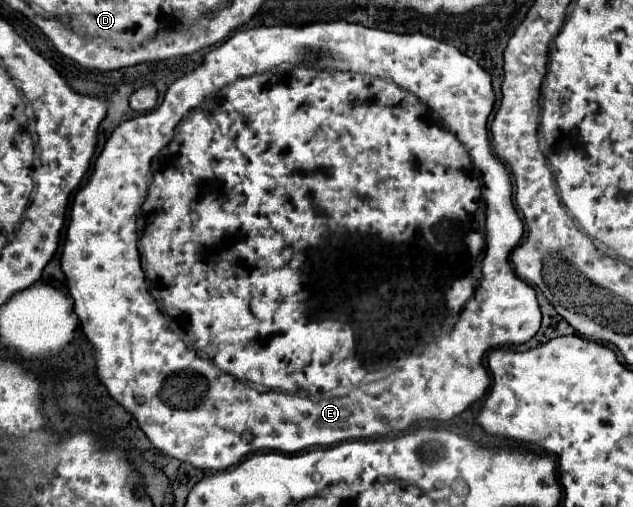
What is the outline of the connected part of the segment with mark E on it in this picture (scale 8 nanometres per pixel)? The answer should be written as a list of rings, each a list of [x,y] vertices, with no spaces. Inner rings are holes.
[[[338,20],[338,22],[320,22],[320,24],[306,24],[306,26],[270,26],[270,28],[266,28],[266,26],[262,26],[262,28],[248,28],[248,30],[238,30],[238,32],[236,32],[236,34],[232,34],[232,36],[230,36],[230,38],[228,38],[228,40],[226,40],[226,42],[224,42],[224,44],[220,44],[220,46],[216,46],[216,48],[212,48],[212,50],[210,50],[210,52],[208,52],[208,54],[206,54],[206,56],[204,56],[204,62],[202,62],[202,64],[200,64],[200,66],[198,66],[198,68],[196,68],[196,70],[192,70],[192,72],[190,72],[190,74],[186,74],[186,76],[182,76],[182,78],[178,78],[178,80],[176,80],[176,82],[174,82],[174,84],[170,84],[170,88],[168,88],[168,90],[166,90],[166,96],[164,96],[164,100],[162,100],[162,104],[160,104],[160,106],[156,106],[156,108],[154,108],[154,110],[152,110],[152,112],[146,112],[146,114],[140,114],[140,115],[138,115],[138,116],[136,116],[136,117],[134,117],[134,118],[130,118],[130,120],[126,120],[126,122],[122,122],[122,124],[120,124],[120,125],[119,125],[119,126],[118,126],[118,127],[117,127],[117,128],[116,128],[116,129],[115,129],[115,130],[114,130],[114,131],[113,131],[113,132],[112,132],[112,134],[110,134],[110,138],[108,138],[108,140],[106,140],[106,144],[104,144],[104,148],[102,148],[102,152],[100,152],[100,156],[98,156],[98,158],[96,158],[96,162],[94,162],[94,168],[92,168],[92,174],[90,174],[90,178],[88,178],[88,182],[86,182],[86,186],[84,186],[84,188],[80,188],[80,190],[78,190],[78,192],[76,192],[76,194],[74,194],[74,202],[72,202],[72,210],[70,210],[70,222],[68,222],[68,230],[66,230],[66,240],[64,240],[64,248],[62,248],[62,258],[60,258],[60,264],[62,264],[62,272],[64,272],[64,274],[66,274],[66,286],[68,286],[68,292],[70,292],[70,296],[72,296],[72,298],[74,298],[74,312],[76,312],[76,314],[78,314],[78,318],[80,318],[80,324],[82,324],[82,330],[84,330],[84,334],[86,334],[86,338],[88,338],[88,342],[90,342],[90,344],[92,344],[92,348],[94,348],[94,352],[96,352],[96,354],[94,354],[94,356],[96,356],[96,376],[98,376],[98,380],[100,380],[100,382],[102,382],[102,384],[104,384],[104,386],[106,386],[106,390],[108,390],[108,394],[110,394],[110,396],[112,396],[112,398],[114,398],[114,400],[116,400],[116,402],[118,402],[118,404],[120,404],[120,406],[124,406],[124,410],[126,410],[126,412],[130,412],[130,414],[132,414],[132,416],[134,416],[134,418],[136,418],[136,422],[138,422],[138,426],[140,426],[140,430],[142,430],[142,432],[144,432],[144,434],[146,434],[146,436],[148,436],[148,440],[150,440],[150,442],[152,442],[152,444],[154,444],[154,446],[156,446],[156,448],[158,448],[158,450],[160,450],[160,452],[164,452],[164,454],[168,454],[168,456],[172,456],[172,458],[176,458],[176,460],[180,460],[180,462],[188,462],[188,464],[192,464],[192,466],[194,466],[194,468],[202,468],[202,470],[226,470],[226,468],[230,468],[230,466],[234,466],[234,464],[238,464],[238,462],[240,462],[240,460],[242,460],[242,458],[244,458],[244,456],[246,456],[246,454],[254,454],[254,452],[260,452],[260,450],[278,450],[278,452],[288,452],[288,454],[296,454],[296,452],[302,452],[302,450],[308,450],[308,448],[312,448],[312,446],[332,446],[332,444],[338,444],[338,442],[344,442],[344,440],[358,440],[358,438],[360,438],[360,440],[374,440],[374,438],[384,438],[384,436],[388,436],[388,434],[392,434],[392,432],[404,432],[404,430],[408,430],[408,428],[410,428],[410,426],[412,426],[412,424],[416,424],[416,422],[422,422],[422,420],[440,420],[440,422],[446,422],[446,420],[450,420],[450,418],[454,418],[454,416],[458,416],[458,414],[460,414],[460,412],[464,412],[464,410],[466,410],[466,408],[468,408],[468,406],[470,406],[470,404],[472,404],[472,402],[476,402],[476,400],[480,400],[480,399],[482,399],[482,398],[483,398],[483,397],[484,397],[484,396],[485,396],[485,395],[486,395],[486,393],[487,393],[487,391],[488,391],[488,389],[489,389],[489,388],[490,388],[490,385],[491,385],[491,378],[490,378],[490,375],[489,375],[489,373],[488,373],[488,370],[487,370],[487,369],[486,369],[486,368],[484,368],[484,366],[482,366],[482,356],[484,356],[484,352],[486,352],[486,350],[490,350],[490,348],[494,348],[494,346],[508,346],[508,344],[522,344],[522,342],[528,342],[528,340],[530,340],[530,338],[532,338],[532,336],[534,336],[534,334],[536,334],[536,332],[538,332],[538,328],[540,328],[540,320],[542,320],[542,316],[540,316],[540,306],[538,306],[538,302],[536,302],[536,292],[534,292],[534,288],[532,288],[532,286],[530,286],[530,284],[526,284],[526,282],[524,282],[524,280],[522,280],[522,278],[518,278],[518,276],[516,276],[516,274],[514,274],[514,270],[512,270],[512,266],[510,266],[510,252],[512,252],[512,250],[514,250],[514,248],[516,248],[516,246],[518,246],[518,242],[520,242],[520,238],[522,238],[522,234],[524,234],[524,226],[522,226],[522,220],[520,220],[520,216],[518,216],[518,212],[516,212],[516,210],[514,210],[514,204],[512,204],[512,184],[510,184],[510,174],[508,174],[508,170],[506,170],[506,166],[504,166],[504,164],[502,164],[502,162],[500,162],[500,160],[498,160],[498,158],[496,158],[496,156],[494,156],[494,152],[492,152],[492,146],[490,146],[490,140],[488,140],[488,128],[486,128],[486,124],[488,124],[488,114],[490,114],[490,112],[492,112],[492,108],[494,108],[494,100],[496,100],[496,96],[494,96],[494,90],[492,90],[492,82],[490,82],[490,74],[488,74],[488,72],[486,72],[486,70],[482,70],[482,68],[480,68],[480,66],[478,66],[478,64],[476,64],[476,62],[474,62],[474,60],[472,60],[472,58],[468,58],[468,56],[464,56],[464,54],[462,54],[462,52],[458,52],[458,50],[456,50],[456,48],[454,48],[454,46],[450,46],[450,44],[446,44],[446,42],[438,42],[438,40],[434,40],[434,38],[430,38],[430,36],[424,36],[424,34],[394,34],[394,32],[384,32],[384,30],[378,30],[378,28],[366,28],[366,26],[360,26],[360,24],[350,24],[350,22],[344,22],[344,20]],[[282,62],[290,62],[290,64],[288,64],[288,65],[287,65],[287,64],[286,64],[286,66],[285,66],[285,67],[283,67],[283,68],[276,68],[276,66],[280,66],[280,64],[282,64]],[[210,132],[214,132],[214,136],[218,136],[218,140],[226,140],[226,144],[214,144],[214,140],[210,140]],[[482,198],[484,198],[484,204],[486,204],[486,226],[484,226],[484,230],[486,230],[486,242],[484,242],[484,232],[482,232],[482,220],[484,220],[484,210],[482,210]],[[139,238],[140,238],[140,244],[142,244],[142,256],[144,256],[144,271],[143,271],[143,269],[142,269],[142,266],[141,266],[141,263],[140,263],[140,262],[141,262],[141,261],[140,261],[140,259],[141,259],[141,254],[140,254],[140,252],[139,252],[139,250],[138,250],[138,247],[139,247]],[[436,242],[438,242],[438,244],[440,244],[440,250],[434,250],[434,246],[430,246],[430,256],[428,256],[428,246],[426,246],[426,244],[436,244]],[[416,244],[418,244],[418,246],[420,246],[420,248],[422,248],[422,244],[424,244],[424,248],[426,248],[426,250],[420,250],[420,252],[422,252],[422,254],[420,254],[420,256],[418,256],[418,254],[412,254],[412,252],[414,252],[414,246],[416,246]],[[482,252],[484,252],[484,260],[482,260],[482,280],[480,280],[480,282],[478,282],[478,288],[476,288],[476,294],[474,294],[474,296],[472,296],[472,300],[470,300],[470,302],[467,302],[467,303],[466,303],[466,304],[465,304],[465,305],[464,305],[464,308],[462,308],[462,310],[460,310],[460,312],[458,312],[458,314],[450,314],[450,310],[448,310],[448,308],[446,308],[446,306],[444,306],[444,292],[446,292],[446,290],[448,290],[448,284],[450,284],[450,280],[452,280],[452,278],[458,278],[458,276],[466,276],[466,274],[470,274],[470,272],[472,272],[472,268],[474,268],[474,264],[476,264],[476,262],[478,262],[478,260],[476,260],[476,258],[478,258],[478,256],[480,256],[480,254],[482,254]],[[310,292],[314,292],[314,298],[312,298],[312,300],[314,300],[314,308],[318,308],[318,309],[317,309],[317,310],[316,310],[316,311],[315,311],[315,310],[314,310],[314,308],[306,308],[306,300],[310,300]],[[378,296],[392,296],[392,316],[378,316]],[[164,312],[166,312],[166,314],[168,314],[168,316],[170,316],[170,318],[172,318],[172,320],[174,320],[174,322],[176,322],[176,324],[178,324],[178,326],[180,326],[180,330],[182,330],[182,332],[184,332],[184,342],[186,342],[186,344],[190,344],[190,346],[192,346],[192,348],[194,348],[194,350],[196,350],[196,352],[202,352],[202,354],[206,354],[206,356],[208,356],[208,358],[212,358],[212,362],[214,362],[214,364],[216,364],[216,366],[218,366],[218,368],[220,368],[220,370],[222,370],[222,372],[218,372],[218,368],[214,368],[214,364],[210,364],[210,360],[198,360],[198,356],[194,356],[194,352],[190,352],[190,348],[186,348],[186,344],[185,344],[185,343],[184,343],[184,342],[183,342],[183,339],[182,339],[182,335],[179,335],[179,334],[178,334],[178,333],[176,333],[176,332],[173,332],[173,331],[172,331],[172,330],[170,330],[170,328],[169,328],[169,320],[168,320],[168,319],[167,319],[167,318],[168,318],[168,317],[167,317],[167,315],[164,315]],[[374,320],[378,320],[378,332],[374,332],[374,336],[379,336],[379,339],[383,339],[383,336],[386,336],[386,338],[388,338],[388,340],[390,340],[390,342],[388,342],[388,343],[387,343],[387,342],[385,342],[385,341],[384,341],[384,342],[383,342],[383,340],[381,340],[381,341],[382,341],[382,342],[381,342],[381,343],[379,343],[379,344],[375,344],[375,343],[370,343],[370,328],[374,328]],[[234,378],[238,378],[238,380],[246,380],[246,382],[252,382],[252,384],[258,384],[258,386],[264,386],[264,388],[268,388],[268,392],[258,392],[258,390],[256,390],[256,388],[254,388],[254,386],[250,386],[250,384],[246,384],[246,382],[238,382],[238,380],[234,380]]]

